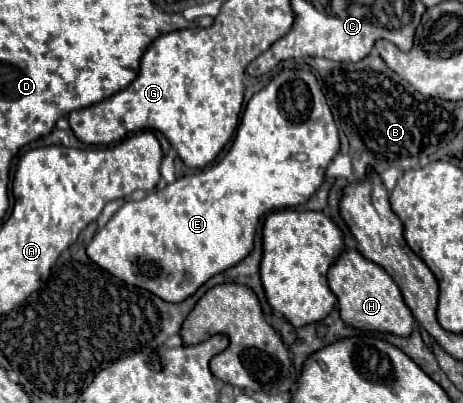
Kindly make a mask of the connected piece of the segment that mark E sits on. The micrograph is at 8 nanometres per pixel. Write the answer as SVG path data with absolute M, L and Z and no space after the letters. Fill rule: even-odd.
M283 70L279 72L263 90L259 90L257 94L253 94L253 98L247 102L247 108L243 112L243 118L241 118L241 124L237 128L237 134L235 134L235 140L231 144L231 148L227 150L227 154L215 164L215 166L209 166L205 168L203 172L199 174L189 174L189 176L181 176L177 178L173 184L165 186L163 190L155 190L155 192L149 192L145 198L141 200L127 200L113 216L111 220L105 224L103 230L99 230L93 240L89 242L87 246L87 256L103 270L107 270L109 274L117 276L119 280L125 280L127 284L131 286L137 286L137 288L143 288L143 290L149 290L153 292L155 296L159 296L161 300L165 302L183 302L185 298L189 298L201 284L205 284L211 276L235 266L237 262L241 262L253 248L253 238L255 238L255 228L259 224L259 218L269 212L269 210L281 210L281 208L293 208L293 206L299 206L299 204L305 204L313 194L315 190L321 186L323 182L323 174L325 174L325 168L329 166L329 162L335 158L335 154L339 152L339 134L337 134L337 126L335 126L335 120L333 120L333 114L325 102L325 96L321 92L321 86L317 82L317 78L309 72L309 70Z

